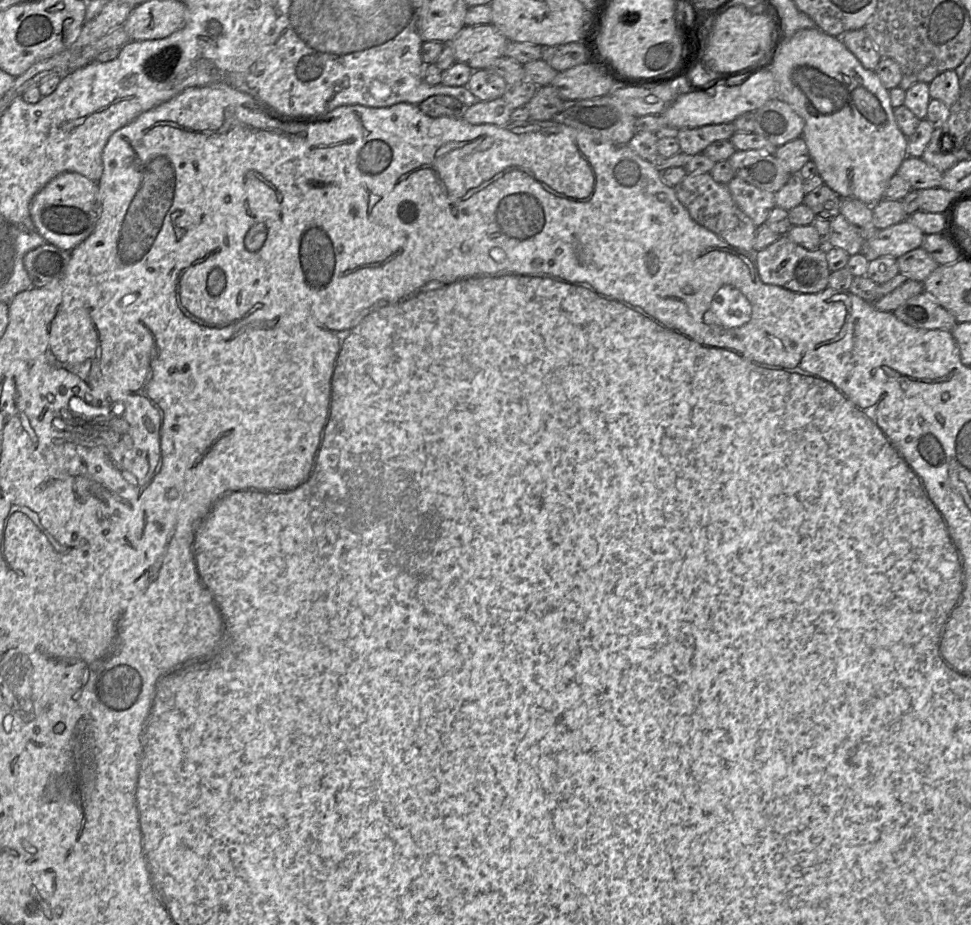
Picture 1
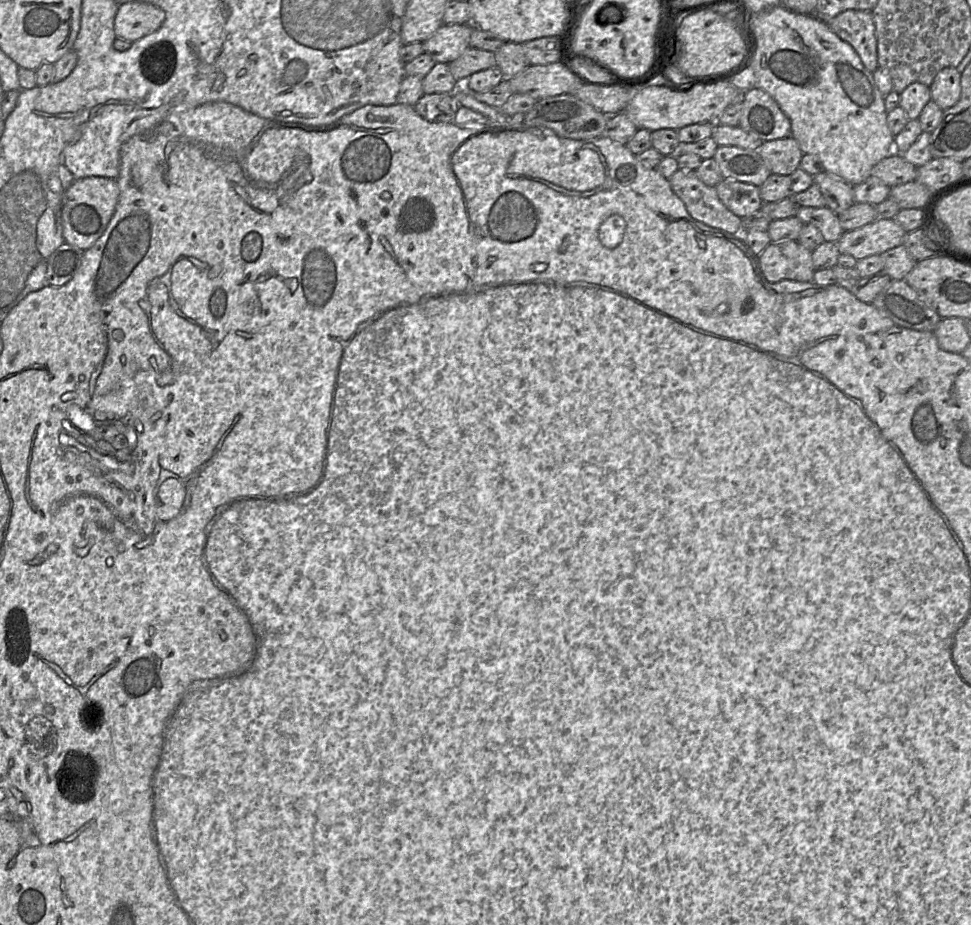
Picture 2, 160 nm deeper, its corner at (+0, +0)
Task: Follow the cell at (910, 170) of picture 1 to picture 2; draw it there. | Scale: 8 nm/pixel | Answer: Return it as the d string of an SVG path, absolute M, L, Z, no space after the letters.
M892 151L872 168L871 176L893 187L915 181L917 167L907 161L901 153Z

